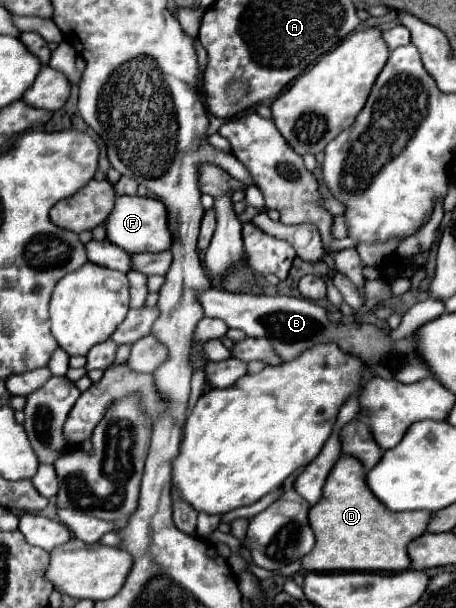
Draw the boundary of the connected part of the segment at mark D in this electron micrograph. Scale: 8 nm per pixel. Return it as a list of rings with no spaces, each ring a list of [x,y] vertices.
[[[342,454],[326,478],[322,498],[310,506],[308,522],[316,536],[310,554],[302,558],[308,572],[402,572],[410,568],[406,546],[424,534],[430,512],[390,512],[368,490],[364,468]]]

